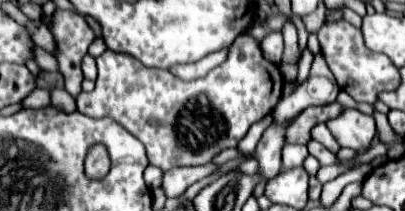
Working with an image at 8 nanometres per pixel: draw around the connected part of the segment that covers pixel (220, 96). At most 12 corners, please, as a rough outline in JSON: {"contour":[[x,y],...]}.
{"contour":[[238,36],[190,82],[106,50],[78,112],[160,170],[208,164],[274,112],[274,64]]}

